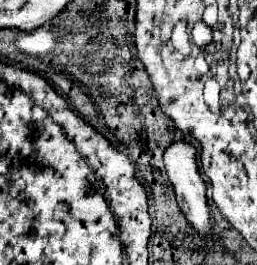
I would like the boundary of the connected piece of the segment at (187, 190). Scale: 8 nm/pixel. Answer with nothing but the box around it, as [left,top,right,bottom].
[164,140,212,236]

